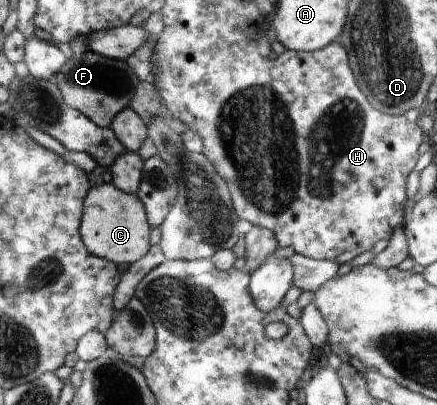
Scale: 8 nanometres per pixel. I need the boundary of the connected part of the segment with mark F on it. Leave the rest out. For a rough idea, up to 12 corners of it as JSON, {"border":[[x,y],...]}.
{"border":[[87,37],[53,80],[67,104],[100,128],[130,107],[140,79]]}

